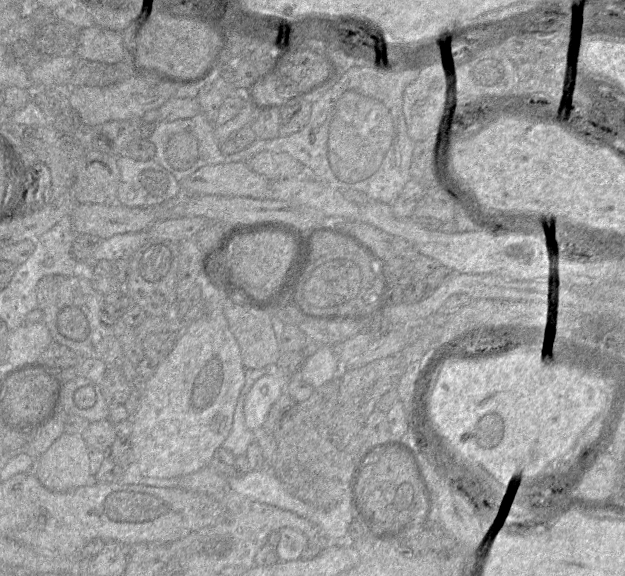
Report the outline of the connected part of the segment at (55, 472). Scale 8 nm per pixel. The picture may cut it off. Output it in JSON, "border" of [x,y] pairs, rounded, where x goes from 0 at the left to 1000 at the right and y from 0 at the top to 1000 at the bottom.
{"border":[[[99,753],[62,795],[58,826],[82,852],[104,854],[155,837],[144,813],[144,778],[131,755]]]}

